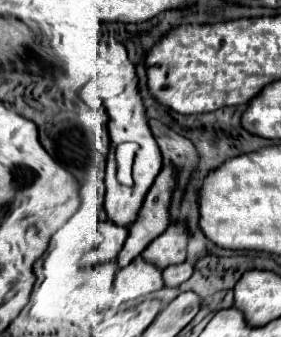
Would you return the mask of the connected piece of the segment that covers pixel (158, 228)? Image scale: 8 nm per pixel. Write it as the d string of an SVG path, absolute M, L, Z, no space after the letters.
M164 167L154 179L150 191L144 197L144 203L140 207L136 221L128 225L128 239L116 259L118 267L128 265L168 227L168 203L170 203L170 191L172 191L172 175L174 175L174 169Z

